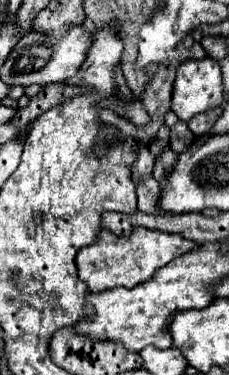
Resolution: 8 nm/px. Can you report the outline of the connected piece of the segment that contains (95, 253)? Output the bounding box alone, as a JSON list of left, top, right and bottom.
[77,228,197,292]

